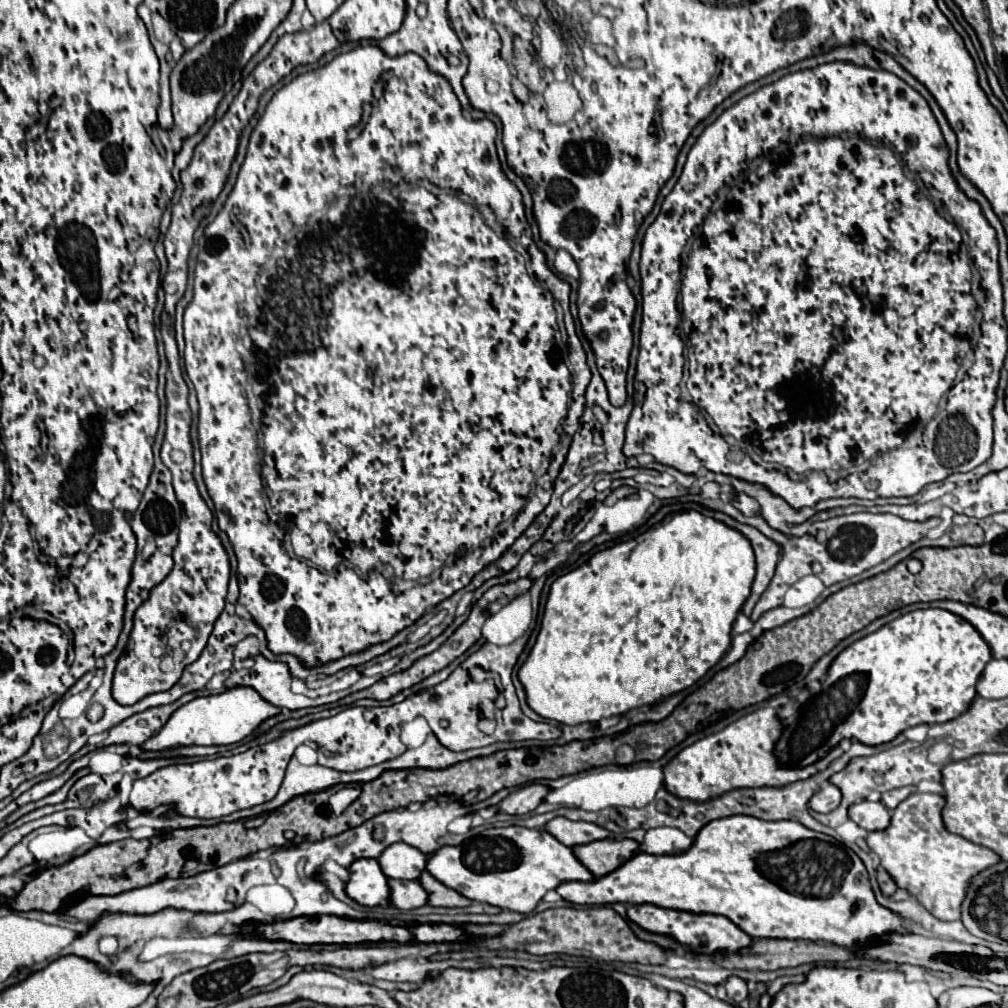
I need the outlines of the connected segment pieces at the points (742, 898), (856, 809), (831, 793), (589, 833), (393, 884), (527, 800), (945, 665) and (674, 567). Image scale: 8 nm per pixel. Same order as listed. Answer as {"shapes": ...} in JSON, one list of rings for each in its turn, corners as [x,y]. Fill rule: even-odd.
{"shapes":[[[[728,816],[718,818],[702,826],[694,836],[688,850],[680,854],[646,854],[638,852],[626,860],[618,870],[594,878],[592,882],[562,882],[556,892],[582,906],[604,906],[604,904],[654,904],[662,908],[688,910],[696,914],[720,914],[732,920],[740,930],[752,938],[790,938],[790,940],[812,940],[832,942],[844,948],[864,944],[886,932],[908,932],[902,928],[898,914],[882,908],[870,888],[868,872],[862,860],[844,844],[832,836],[814,832],[794,820],[766,822],[754,816]]],[[[862,800],[858,804],[852,804],[848,816],[868,832],[886,830],[886,826],[890,826],[890,812],[882,802]]],[[[826,784],[826,786],[820,786],[820,788],[812,794],[808,806],[810,806],[814,812],[826,814],[826,812],[834,810],[834,808],[840,804],[840,800],[842,800],[842,792],[840,792],[834,784]]],[[[556,816],[550,822],[546,822],[544,830],[552,834],[556,840],[560,840],[564,846],[576,846],[576,844],[588,844],[594,840],[608,838],[610,832],[606,832],[602,826],[590,824],[590,822],[572,822],[564,816]]],[[[388,878],[390,882],[390,904],[400,908],[400,910],[412,910],[418,906],[426,904],[426,890],[418,884],[418,880],[414,882],[402,882],[396,878]]],[[[526,784],[512,792],[510,796],[506,796],[500,802],[500,810],[508,814],[530,814],[544,800],[548,790],[550,788],[544,784]]],[[[940,608],[912,610],[856,640],[836,656],[822,680],[822,692],[804,704],[794,724],[786,726],[776,744],[776,756],[782,766],[808,766],[826,756],[842,738],[854,738],[876,746],[894,740],[908,726],[954,720],[970,708],[976,696],[976,682],[990,658],[990,646],[964,618]]],[[[696,510],[666,516],[662,522],[654,524],[644,534],[592,554],[588,558],[588,562],[584,562],[582,566],[578,566],[572,572],[566,572],[566,574],[558,576],[550,586],[550,594],[548,594],[548,600],[546,600],[540,634],[538,634],[536,644],[532,646],[526,662],[518,670],[518,678],[520,678],[520,682],[526,690],[528,706],[546,720],[576,726],[576,724],[584,724],[584,722],[598,722],[600,718],[608,718],[608,716],[620,716],[620,714],[624,714],[632,708],[640,708],[640,706],[646,706],[646,704],[656,704],[656,702],[660,702],[660,700],[664,700],[664,698],[668,698],[676,692],[682,692],[682,690],[690,688],[730,648],[732,622],[736,620],[738,612],[742,610],[742,604],[750,596],[752,580],[754,580],[754,550],[752,550],[750,542],[746,542],[746,538],[742,538],[742,534],[738,534],[738,530],[732,530],[732,528],[728,528],[726,524],[722,524],[714,518],[702,516]]]]}

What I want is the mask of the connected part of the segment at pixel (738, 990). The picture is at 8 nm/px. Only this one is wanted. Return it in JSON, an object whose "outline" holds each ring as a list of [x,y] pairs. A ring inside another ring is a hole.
{"outline":[[[730,976],[726,982],[726,992],[728,992],[728,998],[734,1000],[734,1002],[742,1002],[748,998],[748,990],[746,990],[746,982],[738,976]]]}

